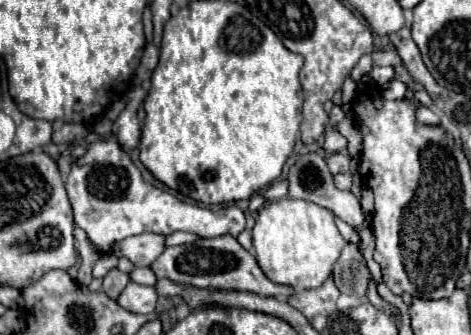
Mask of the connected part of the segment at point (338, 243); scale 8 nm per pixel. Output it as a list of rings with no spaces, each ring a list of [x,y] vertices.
[[[281,198],[269,206],[265,204],[253,226],[252,241],[263,274],[275,280],[275,284],[291,288],[319,288],[333,272],[333,264],[347,244],[335,226],[331,210],[295,198]]]

